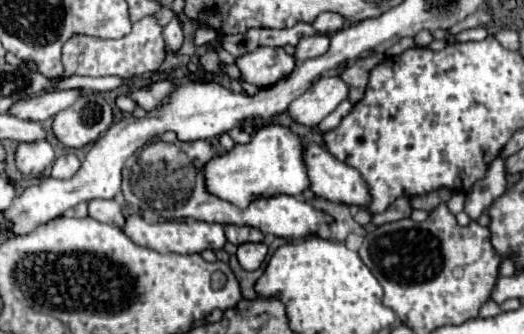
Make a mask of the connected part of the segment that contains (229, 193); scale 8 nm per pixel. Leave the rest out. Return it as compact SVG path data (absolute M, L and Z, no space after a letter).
M280 124L260 128L252 136L252 142L242 146L236 144L234 150L218 154L216 160L206 164L206 188L214 196L232 202L238 208L246 208L252 202L250 196L302 194L306 188L310 188L304 162L304 138Z

